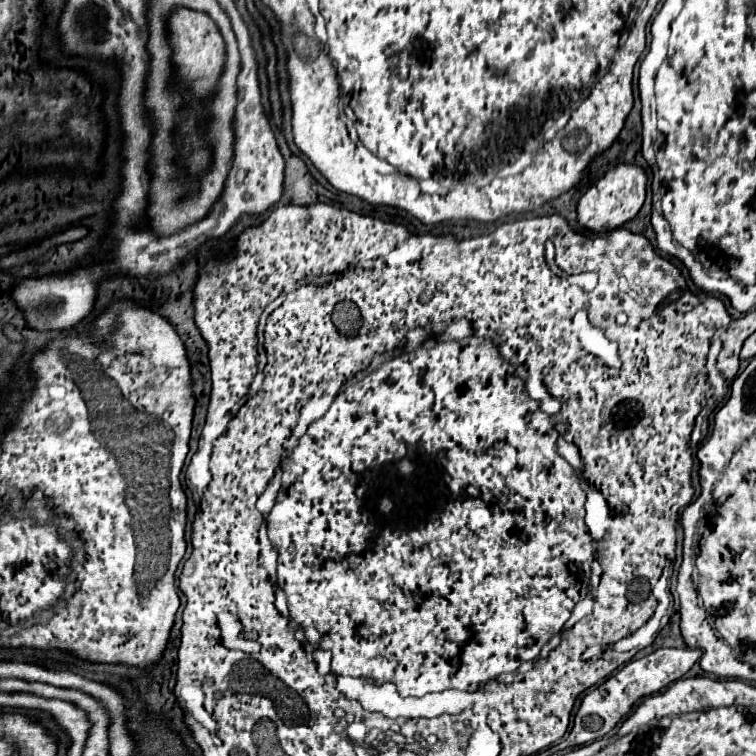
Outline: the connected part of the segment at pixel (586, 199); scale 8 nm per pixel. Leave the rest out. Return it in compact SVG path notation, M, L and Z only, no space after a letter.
M619 164L605 172L603 178L599 178L577 202L577 218L579 224L593 232L611 232L625 222L633 220L637 212L641 210L645 202L645 190L647 190L647 174L641 166L635 164Z

